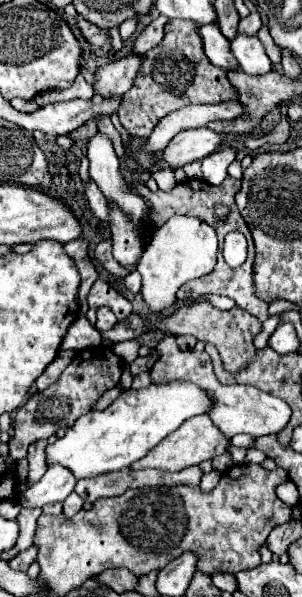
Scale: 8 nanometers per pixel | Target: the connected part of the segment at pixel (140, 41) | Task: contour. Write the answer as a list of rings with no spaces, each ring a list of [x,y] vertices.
[[[158,16],[156,20],[152,20],[136,38],[134,42],[134,52],[136,54],[146,54],[148,50],[152,50],[160,40],[162,40],[162,28],[166,24],[168,18],[164,16]]]

